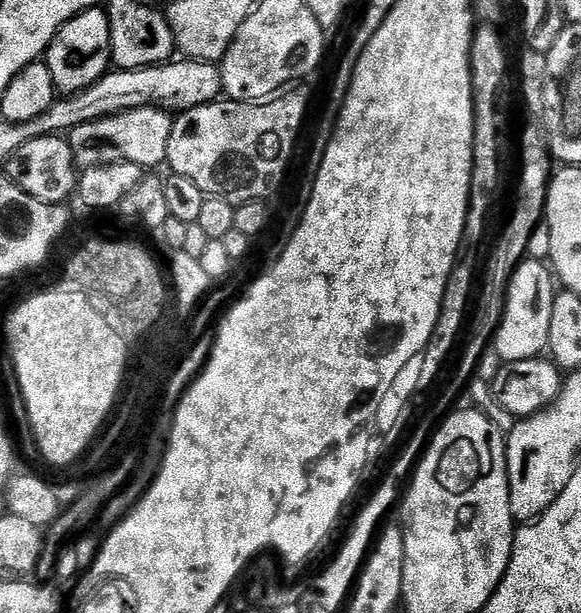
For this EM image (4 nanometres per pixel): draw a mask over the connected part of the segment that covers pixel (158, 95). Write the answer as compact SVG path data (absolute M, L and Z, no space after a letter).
M174 58L167 63L149 67L107 71L83 92L61 97L66 104L66 134L76 126L91 124L120 112L137 108L161 108L174 114L192 110L196 106L212 104L223 95L222 70L217 63L208 60Z

